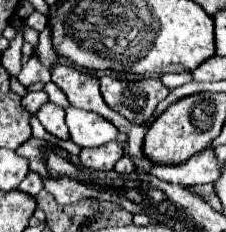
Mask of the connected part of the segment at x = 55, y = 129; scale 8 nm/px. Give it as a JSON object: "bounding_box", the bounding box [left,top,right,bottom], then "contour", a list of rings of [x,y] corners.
{"bounding_box":[36,102,68,140],"contour":[[[46,102],[46,104],[36,112],[38,120],[42,122],[42,126],[44,126],[50,134],[54,134],[54,136],[58,136],[58,138],[62,138],[62,140],[68,140],[68,126],[66,126],[66,122],[64,122],[64,114],[66,114],[66,112],[64,112],[60,106],[52,104],[52,102]]]}

